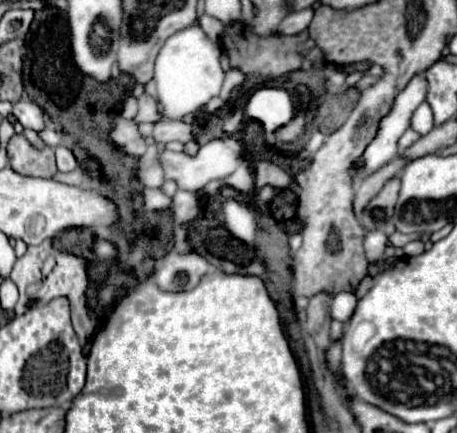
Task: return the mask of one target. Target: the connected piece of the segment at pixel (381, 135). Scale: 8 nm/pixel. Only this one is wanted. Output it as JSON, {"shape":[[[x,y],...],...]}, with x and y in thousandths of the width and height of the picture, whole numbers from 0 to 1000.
{"shape":[[[912,169],[912,173],[904,173],[904,182],[864,219],[864,233],[860,233],[856,256],[829,279],[825,312],[821,312],[816,326],[799,339],[799,349],[794,349],[794,358],[790,358],[790,367],[786,367],[786,376],[777,376],[777,381],[764,390],[764,404],[768,404],[772,418],[786,418],[786,413],[794,413],[794,409],[816,404],[816,400],[829,395],[838,381],[847,381],[847,376],[856,376],[856,372],[864,367],[864,358],[873,353],[869,326],[873,326],[877,312],[895,298],[895,289],[899,289],[899,266],[904,266],[908,252],[930,233],[934,206],[939,206],[939,192],[934,192],[934,182],[930,182],[930,169]]]}

